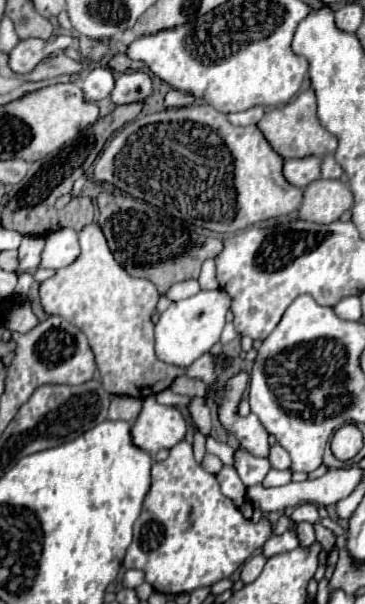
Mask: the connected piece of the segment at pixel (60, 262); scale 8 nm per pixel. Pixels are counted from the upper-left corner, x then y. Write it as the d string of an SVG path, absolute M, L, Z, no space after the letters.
M58 229L46 239L40 267L62 269L78 259L78 233L74 229Z

